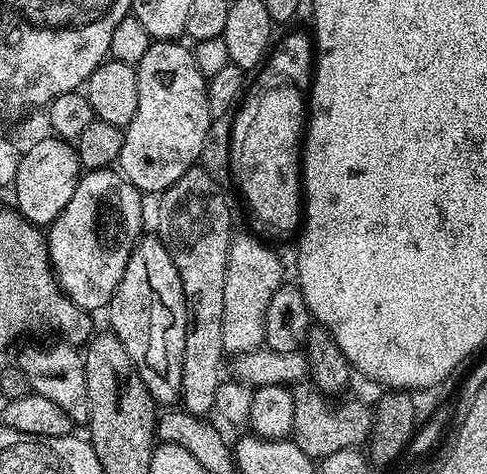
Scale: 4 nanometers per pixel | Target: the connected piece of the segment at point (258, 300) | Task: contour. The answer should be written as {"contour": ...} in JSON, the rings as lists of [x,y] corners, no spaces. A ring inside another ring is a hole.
{"contour":[[[239,233],[229,242],[227,279],[223,283],[223,347],[229,355],[255,351],[265,345],[263,319],[267,319],[267,303],[271,303],[271,295],[283,283],[276,251],[249,233]]]}

